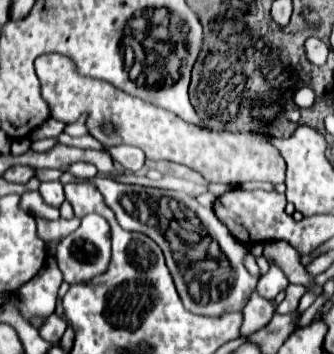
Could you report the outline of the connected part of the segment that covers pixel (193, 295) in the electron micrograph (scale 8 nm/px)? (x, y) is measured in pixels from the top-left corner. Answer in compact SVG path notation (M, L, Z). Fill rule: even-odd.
M64 172L60 182L94 182L106 204L114 210L122 228L148 234L162 248L186 310L204 316L220 316L224 312L236 312L246 306L250 292L256 286L256 276L244 268L242 260L246 250L232 238L212 208L200 206L186 194L122 184L104 176L76 178L70 172Z

